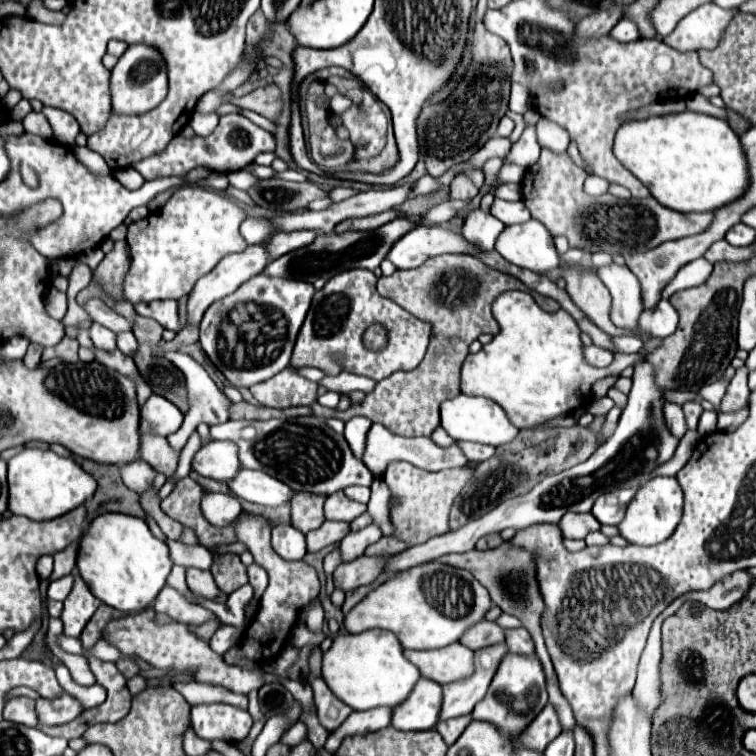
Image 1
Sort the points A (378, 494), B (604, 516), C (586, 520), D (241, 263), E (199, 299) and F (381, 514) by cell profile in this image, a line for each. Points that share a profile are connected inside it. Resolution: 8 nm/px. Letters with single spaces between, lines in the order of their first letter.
A F
B
C
D E

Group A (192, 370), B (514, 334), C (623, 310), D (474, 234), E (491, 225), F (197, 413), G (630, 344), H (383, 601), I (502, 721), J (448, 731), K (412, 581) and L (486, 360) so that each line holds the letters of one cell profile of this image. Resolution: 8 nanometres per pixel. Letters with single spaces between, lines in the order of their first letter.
A F
B L
C
D E
G
H K
I
J

